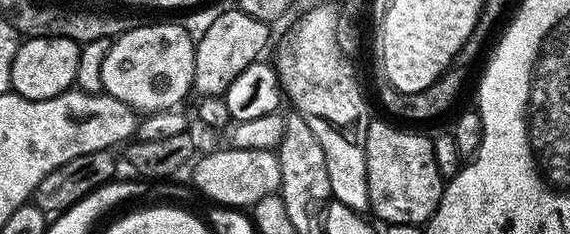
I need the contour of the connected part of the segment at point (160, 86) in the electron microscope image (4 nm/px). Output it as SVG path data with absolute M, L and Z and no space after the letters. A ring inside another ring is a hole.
M151 22L148 26L132 25L129 30L116 37L107 49L105 64L101 64L102 93L128 103L139 112L167 110L179 106L195 85L196 39L183 26L175 22Z

